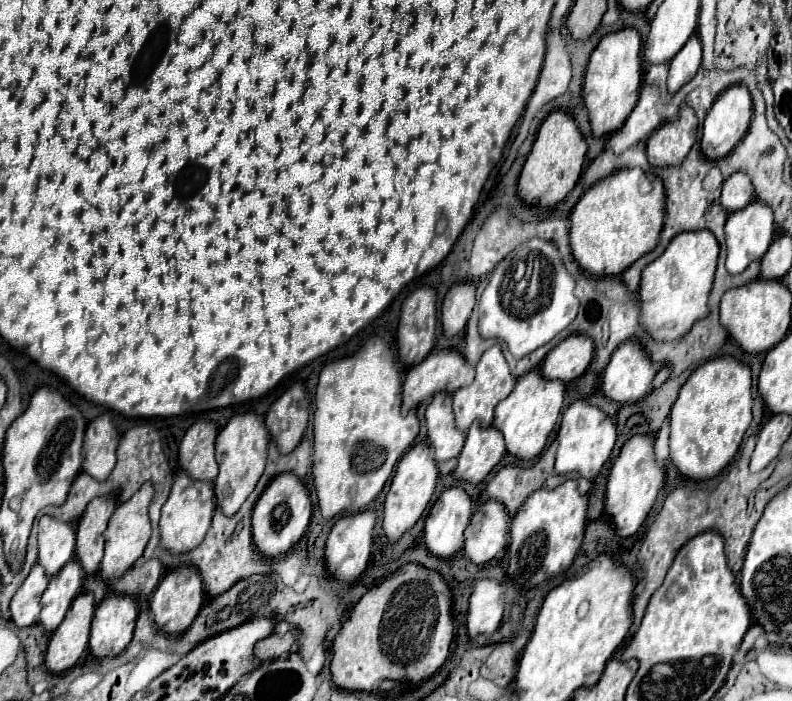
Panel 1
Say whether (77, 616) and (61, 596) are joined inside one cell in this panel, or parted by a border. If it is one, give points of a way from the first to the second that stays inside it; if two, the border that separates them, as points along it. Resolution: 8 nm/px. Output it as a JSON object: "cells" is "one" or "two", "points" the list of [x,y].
{"cells":"two","points":[[50,634],[59,628],[71,604],[83,592]]}

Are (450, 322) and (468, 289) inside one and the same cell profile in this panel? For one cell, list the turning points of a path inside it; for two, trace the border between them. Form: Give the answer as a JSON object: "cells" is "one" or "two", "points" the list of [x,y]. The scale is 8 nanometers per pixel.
{"cells":"one","points":[[455,306]]}

